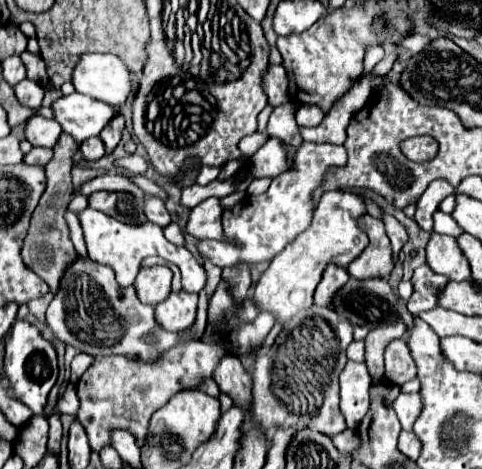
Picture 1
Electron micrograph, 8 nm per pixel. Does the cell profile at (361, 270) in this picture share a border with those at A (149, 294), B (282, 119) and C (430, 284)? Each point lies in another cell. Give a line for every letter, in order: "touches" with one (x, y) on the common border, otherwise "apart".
A: apart
B: apart
C: apart

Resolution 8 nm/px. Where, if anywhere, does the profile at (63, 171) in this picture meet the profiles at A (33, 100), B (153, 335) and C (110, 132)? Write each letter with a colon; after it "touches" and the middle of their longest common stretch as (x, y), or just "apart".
A: apart
B: touches (63, 273)
C: apart

